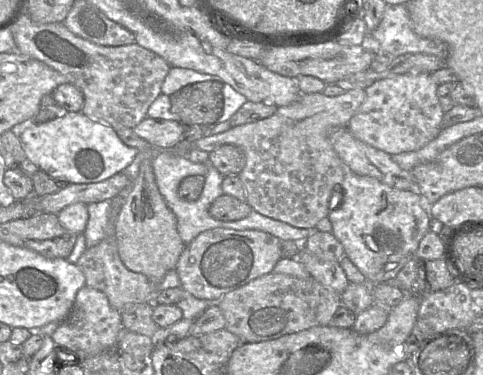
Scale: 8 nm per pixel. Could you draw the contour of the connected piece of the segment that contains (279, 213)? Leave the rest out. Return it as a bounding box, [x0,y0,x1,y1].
[193,87,365,229]

